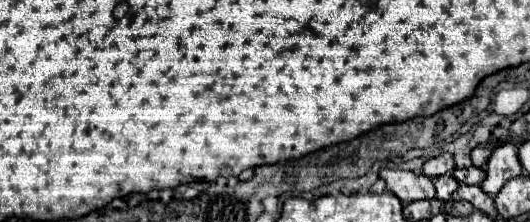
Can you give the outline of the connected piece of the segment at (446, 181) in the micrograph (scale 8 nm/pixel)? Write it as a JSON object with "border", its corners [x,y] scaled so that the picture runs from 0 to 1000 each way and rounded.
{"border":[[[851,788],[821,797],[821,806],[817,806],[817,833],[821,833],[821,851],[825,851],[825,896],[832,896],[832,905],[851,896],[851,869],[866,842],[866,824],[858,815],[858,797],[851,797]]]}

